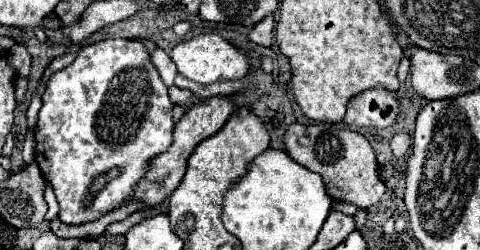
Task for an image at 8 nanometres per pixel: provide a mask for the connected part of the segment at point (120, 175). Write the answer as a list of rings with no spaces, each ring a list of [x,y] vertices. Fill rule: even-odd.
[[[105,39],[79,49],[75,61],[57,71],[43,93],[43,105],[35,127],[35,163],[49,177],[59,203],[59,219],[65,225],[81,225],[121,207],[135,185],[149,171],[149,163],[173,143],[173,103],[161,83],[149,51],[139,39]]]

